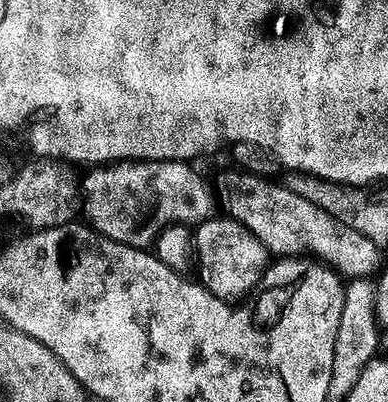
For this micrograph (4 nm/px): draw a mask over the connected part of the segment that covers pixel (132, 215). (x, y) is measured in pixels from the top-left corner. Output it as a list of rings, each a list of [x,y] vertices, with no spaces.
[[[124,160],[110,164],[100,164],[86,171],[83,178],[83,214],[99,238],[120,242],[126,246],[147,248],[155,238],[172,222],[194,227],[206,218],[212,217],[217,199],[212,187],[194,170],[194,165],[186,162],[136,162]]]

